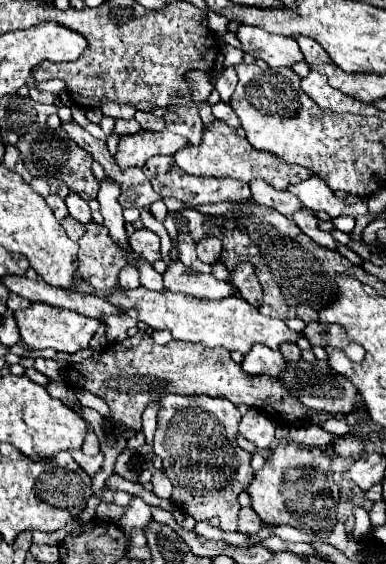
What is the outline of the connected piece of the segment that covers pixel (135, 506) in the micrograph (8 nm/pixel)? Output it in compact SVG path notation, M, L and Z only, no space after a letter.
M132 497L128 511L118 521L118 525L124 529L124 533L130 533L130 529L134 529L134 527L144 527L150 521L150 517L152 517L150 507L140 497Z

